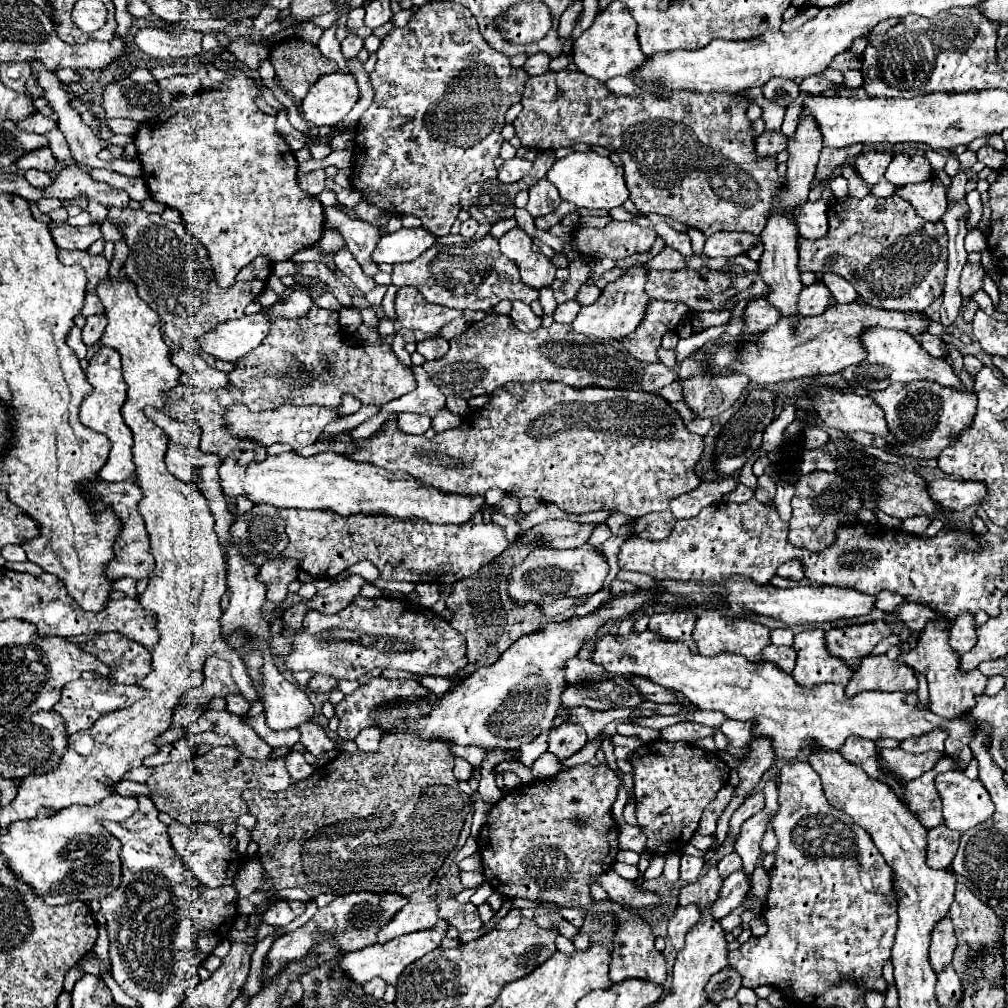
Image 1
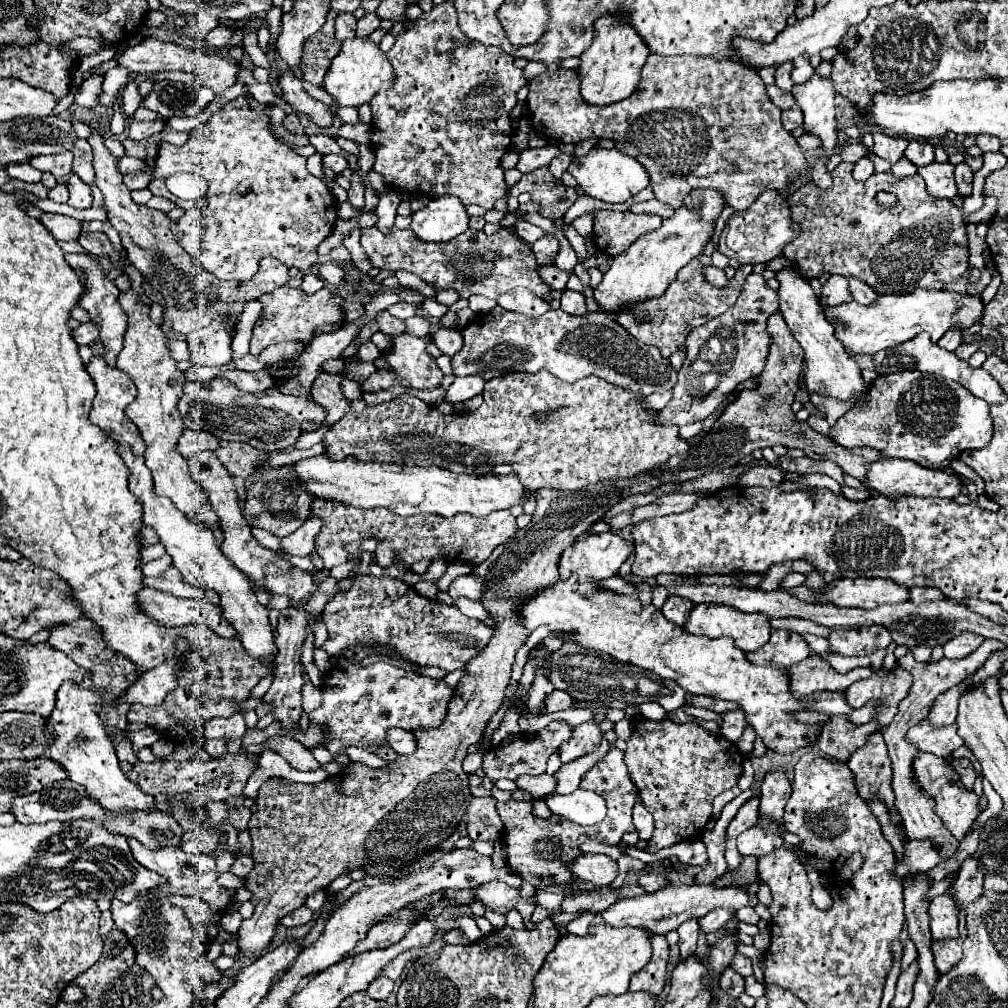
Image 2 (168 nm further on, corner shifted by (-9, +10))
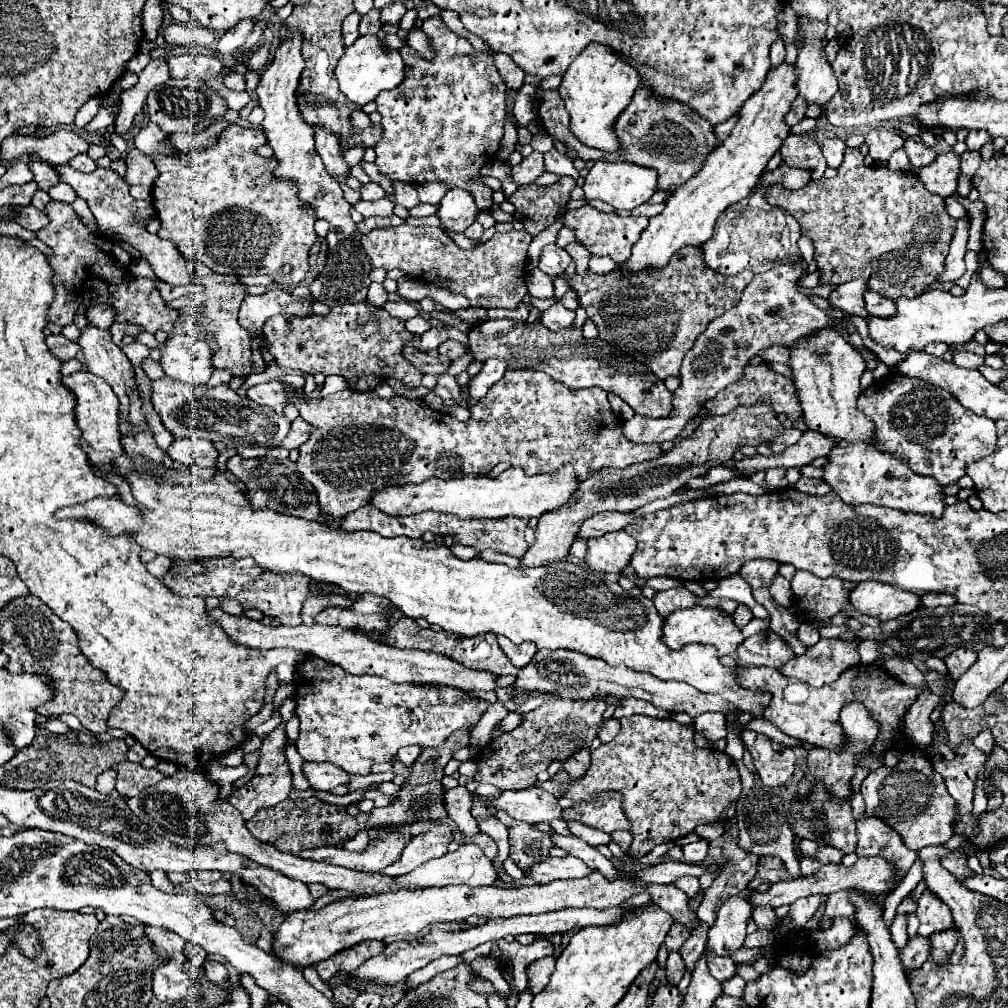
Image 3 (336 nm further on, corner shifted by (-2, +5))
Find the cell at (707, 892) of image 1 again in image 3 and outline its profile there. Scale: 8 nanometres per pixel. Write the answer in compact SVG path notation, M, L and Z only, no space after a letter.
M761 858L759 862L759 874L755 874L755 878L749 882L747 888L757 888L761 884L773 884L777 880L789 880L791 876L787 874L783 860L781 858Z

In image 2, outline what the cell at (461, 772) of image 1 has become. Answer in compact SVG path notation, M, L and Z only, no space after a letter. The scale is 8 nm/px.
M472 753L472 755L468 755L462 765L464 765L464 771L466 771L466 773L474 773L476 769L482 767L482 753Z

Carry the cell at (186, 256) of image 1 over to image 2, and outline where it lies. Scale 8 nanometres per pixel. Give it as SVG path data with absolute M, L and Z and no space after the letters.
M92 129L90 145L94 149L96 187L104 195L104 205L108 209L108 221L120 233L122 245L128 253L128 259L132 261L132 265L142 275L146 275L150 279L152 289L164 297L166 315L168 315L170 327L172 327L172 331L176 331L176 335L186 335L194 329L206 327L212 319L216 319L220 315L226 315L228 319L236 321L240 317L240 313L244 311L244 303L258 299L266 291L288 283L288 279L290 279L288 267L272 257L264 257L256 275L244 283L222 281L222 279L214 277L212 273L208 273L204 269L202 261L198 261L198 257L190 257L190 253L186 253L178 245L178 241L174 241L174 237L170 233L170 225L174 225L174 221L170 221L166 217L166 213L152 211L150 207L142 207L132 201L130 191L122 183L122 175L116 169L118 159L112 157L112 153L106 149L104 139L96 129Z

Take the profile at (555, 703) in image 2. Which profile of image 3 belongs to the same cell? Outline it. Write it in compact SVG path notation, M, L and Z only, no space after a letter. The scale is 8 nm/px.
M509 712L509 714L497 724L497 727L503 732L511 732L511 730L515 730L515 728L521 724L521 720L523 720L523 714L519 714L519 712Z

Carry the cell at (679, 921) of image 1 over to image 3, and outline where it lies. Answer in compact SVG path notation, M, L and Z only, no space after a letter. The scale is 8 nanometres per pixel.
M679 950L669 952L669 960L667 960L667 980L677 984L685 974L685 966L683 966L683 958L679 954Z

